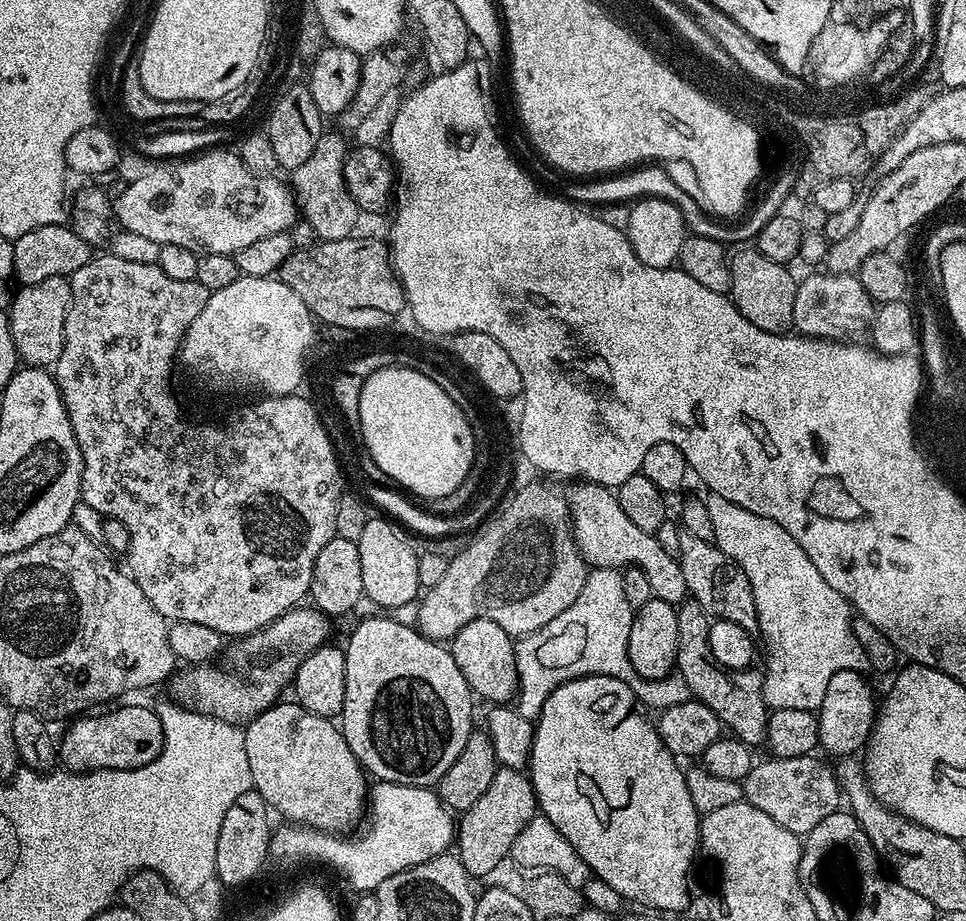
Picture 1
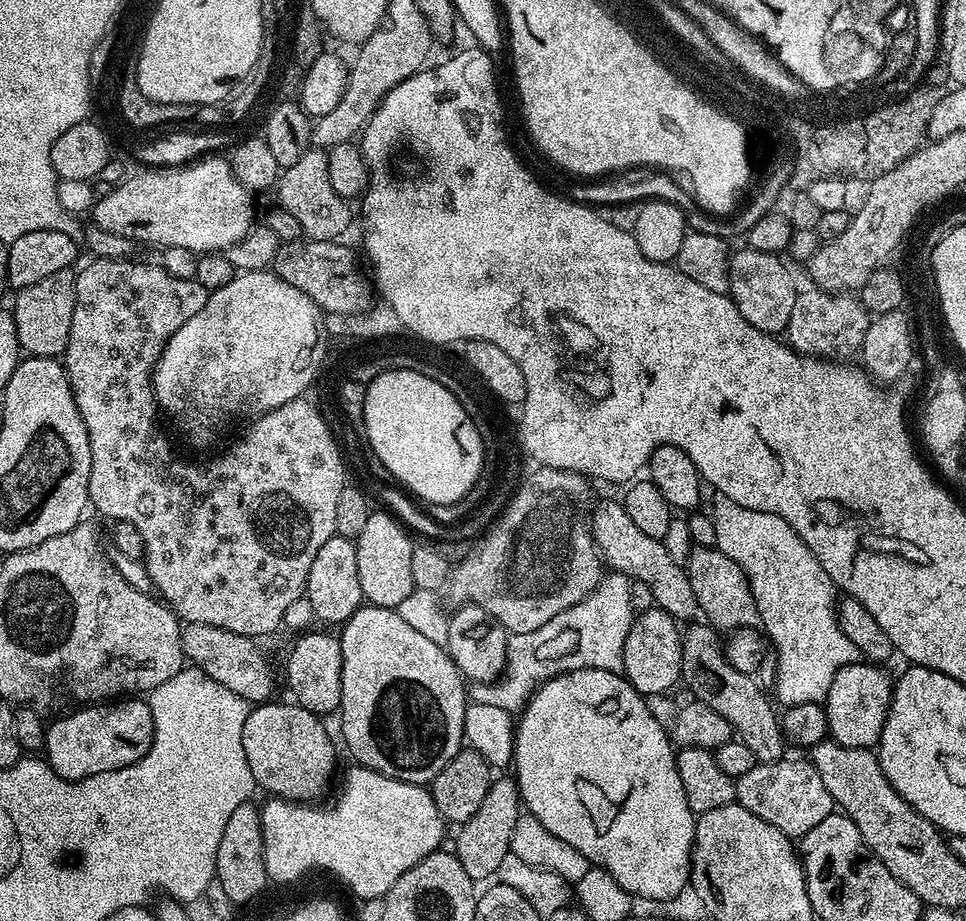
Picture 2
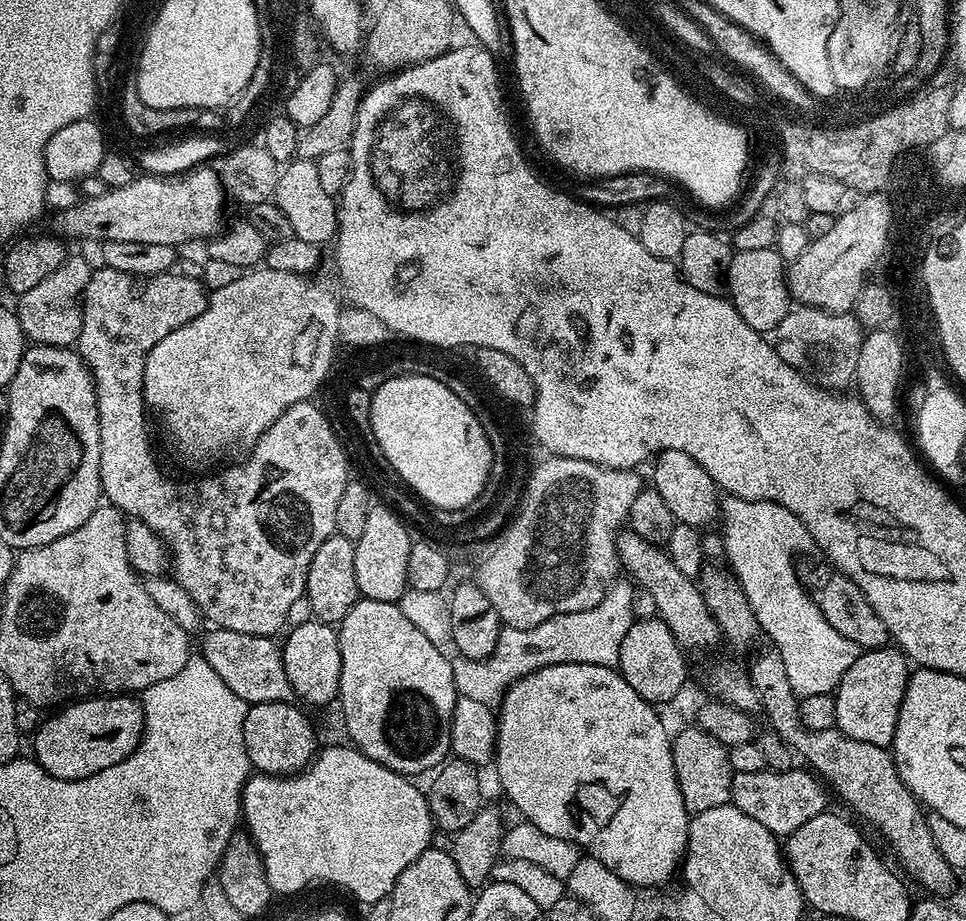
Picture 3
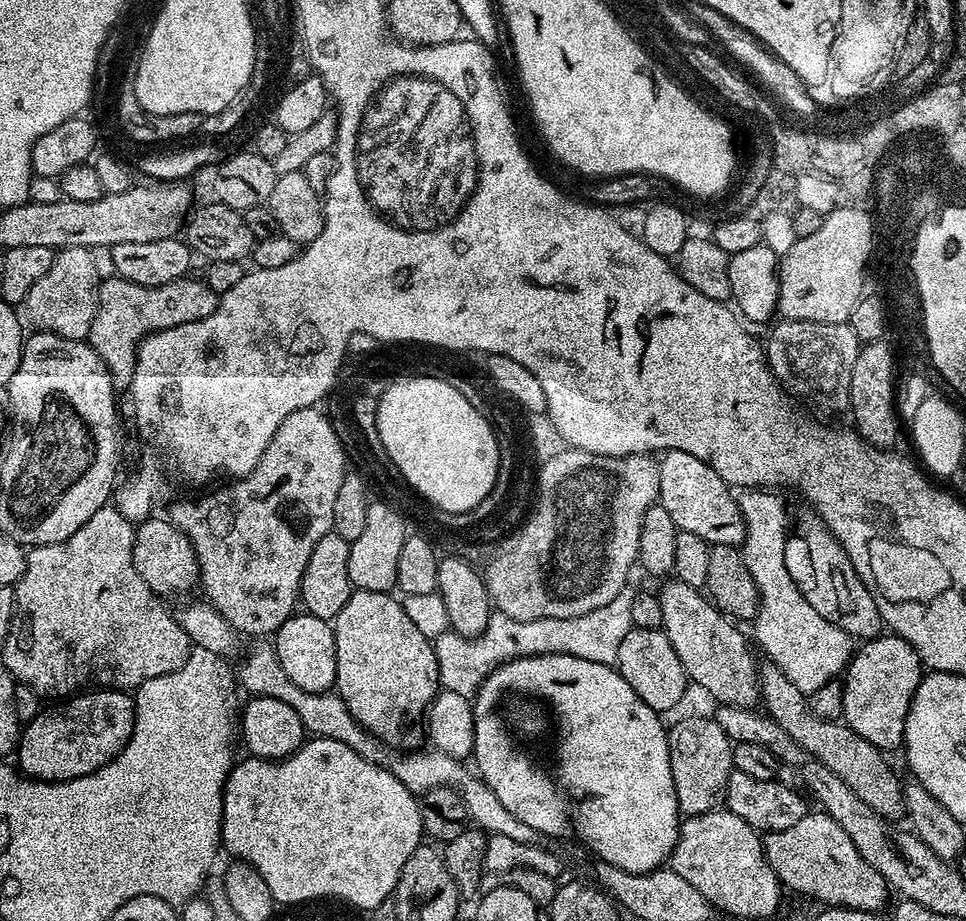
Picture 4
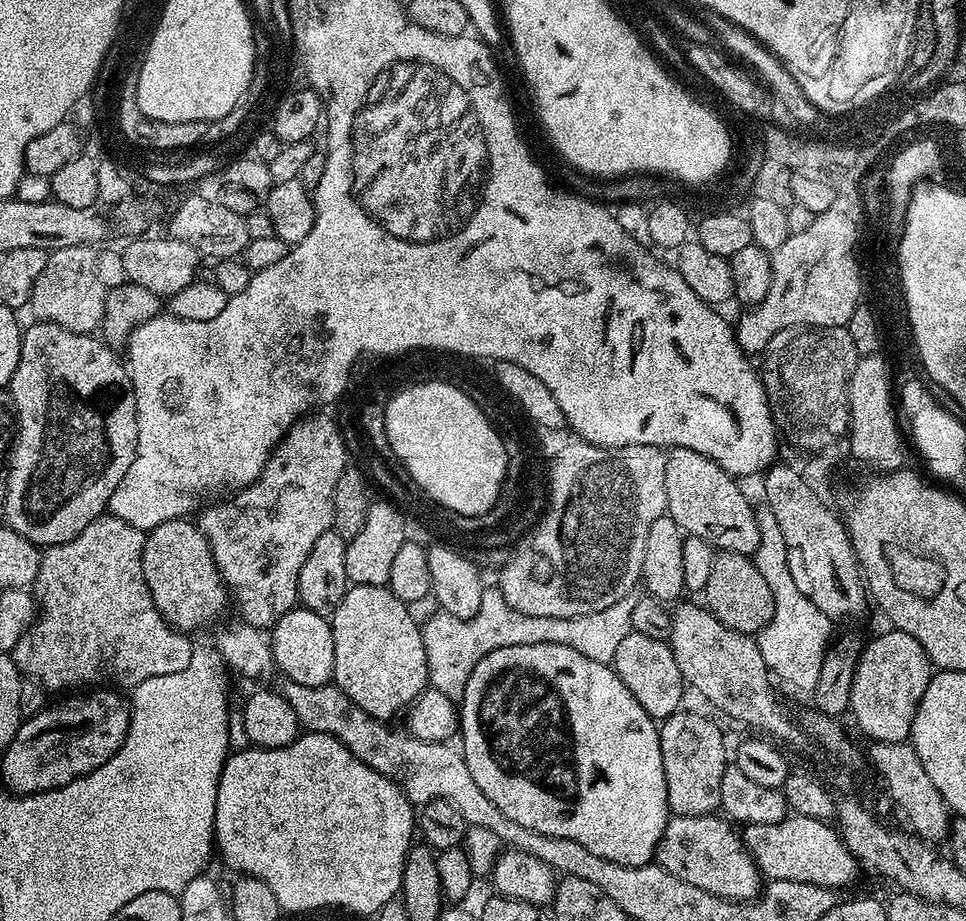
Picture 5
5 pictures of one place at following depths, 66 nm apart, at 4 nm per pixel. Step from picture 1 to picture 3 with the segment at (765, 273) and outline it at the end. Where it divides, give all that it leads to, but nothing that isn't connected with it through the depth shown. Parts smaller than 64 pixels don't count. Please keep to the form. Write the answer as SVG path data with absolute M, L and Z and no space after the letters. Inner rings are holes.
M775 247L766 250L733 251L732 261L728 267L727 299L742 314L742 322L761 334L775 333L778 322L786 318L794 301L788 295L788 277L786 262Z

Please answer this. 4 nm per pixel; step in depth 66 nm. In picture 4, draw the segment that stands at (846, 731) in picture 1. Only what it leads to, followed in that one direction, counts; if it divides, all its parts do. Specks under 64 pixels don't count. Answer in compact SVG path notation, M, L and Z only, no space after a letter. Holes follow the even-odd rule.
M881 634L872 640L865 640L852 653L852 661L842 673L842 710L844 711L843 723L854 732L872 743L881 752L891 753L891 748L899 749L904 743L906 730L906 714L910 710L910 702L920 685L922 665L918 654L900 636Z

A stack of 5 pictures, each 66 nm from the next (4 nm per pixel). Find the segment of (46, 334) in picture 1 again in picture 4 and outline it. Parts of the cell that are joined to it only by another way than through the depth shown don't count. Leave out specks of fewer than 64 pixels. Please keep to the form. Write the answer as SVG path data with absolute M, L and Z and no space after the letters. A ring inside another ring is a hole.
M62 248L52 257L50 270L30 286L22 305L23 315L33 329L53 332L67 340L87 341L88 332L96 317L98 277L94 272L91 248Z

